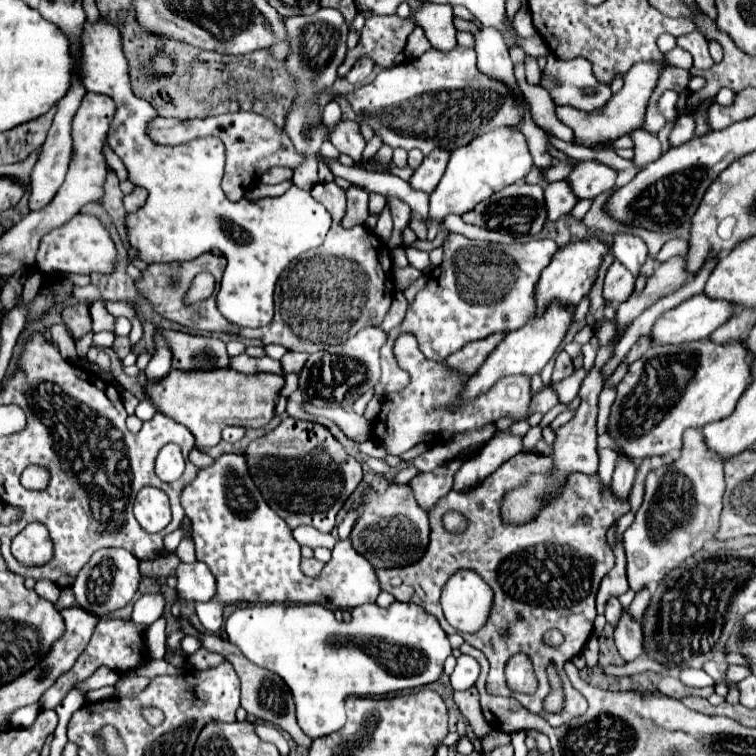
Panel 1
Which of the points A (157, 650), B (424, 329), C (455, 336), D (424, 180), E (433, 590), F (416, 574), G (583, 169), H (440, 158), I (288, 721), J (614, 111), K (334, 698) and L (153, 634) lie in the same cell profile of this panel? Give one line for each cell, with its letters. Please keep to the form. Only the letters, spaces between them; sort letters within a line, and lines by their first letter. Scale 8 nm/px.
A L
B C
D H
E F
G
I
J
K

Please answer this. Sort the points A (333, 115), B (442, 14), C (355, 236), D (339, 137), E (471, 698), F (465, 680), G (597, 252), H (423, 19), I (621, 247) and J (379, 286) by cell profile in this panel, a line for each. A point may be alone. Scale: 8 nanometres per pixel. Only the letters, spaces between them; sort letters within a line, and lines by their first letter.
A
B H
C J
D
E
F
G
I

